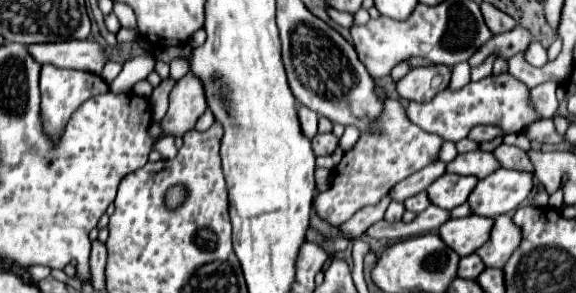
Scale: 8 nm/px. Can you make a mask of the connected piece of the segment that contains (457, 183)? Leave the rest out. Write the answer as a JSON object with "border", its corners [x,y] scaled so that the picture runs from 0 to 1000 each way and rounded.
{"border":[[[771,590],[743,638],[740,659],[750,700],[781,720],[813,679],[826,625],[830,625],[826,604],[799,604],[799,597]]]}

